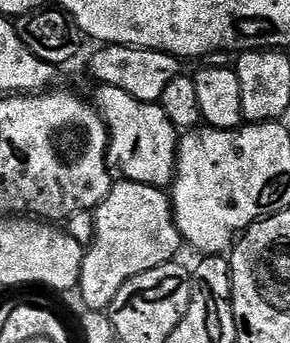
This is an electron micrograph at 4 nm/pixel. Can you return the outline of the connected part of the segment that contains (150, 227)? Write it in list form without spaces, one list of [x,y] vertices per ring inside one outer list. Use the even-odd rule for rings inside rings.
[[[118,179],[111,184],[110,190],[106,198],[99,203],[97,209],[93,210],[94,214],[94,240],[90,242],[88,248],[82,255],[82,270],[80,271],[80,279],[78,280],[77,292],[82,292],[82,301],[86,304],[85,308],[90,311],[106,311],[109,310],[112,299],[116,299],[116,291],[120,291],[120,287],[124,287],[124,283],[128,279],[132,279],[136,275],[144,275],[144,271],[152,271],[152,267],[160,267],[161,265],[171,264],[175,260],[174,257],[178,253],[178,248],[183,248],[184,242],[180,234],[178,234],[178,225],[174,222],[174,206],[171,198],[168,196],[166,189],[157,189],[151,185],[144,183],[136,183],[125,179]]]

